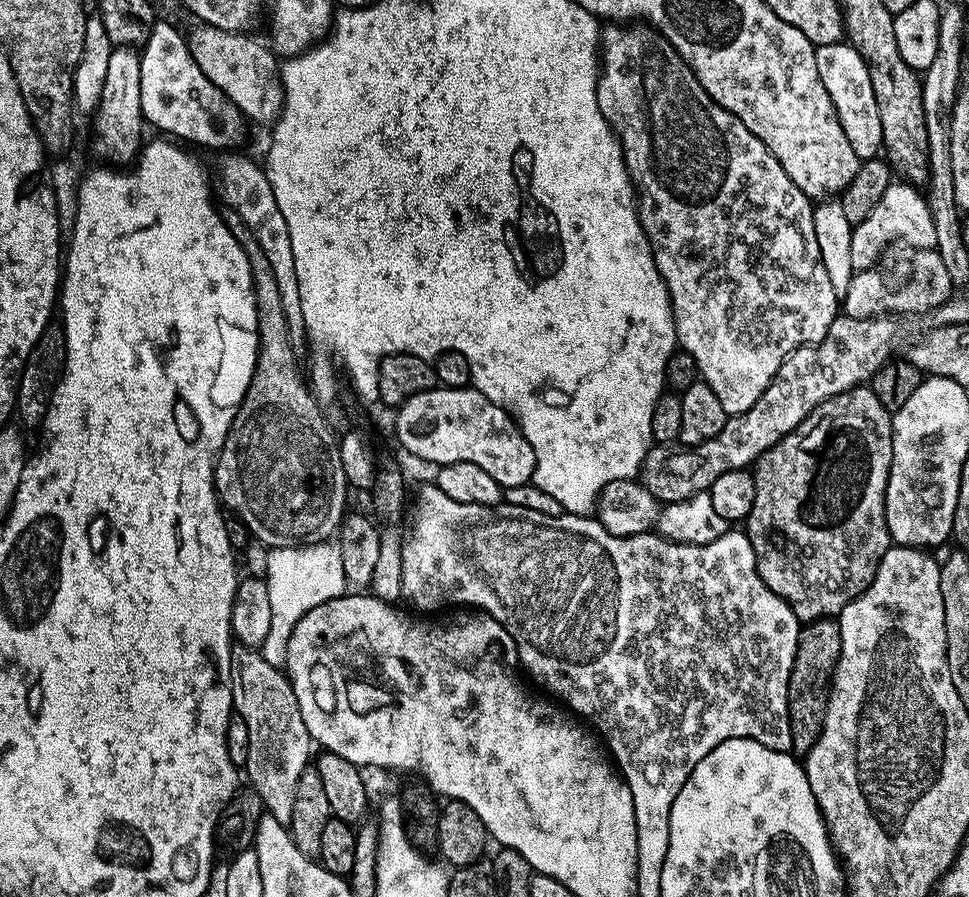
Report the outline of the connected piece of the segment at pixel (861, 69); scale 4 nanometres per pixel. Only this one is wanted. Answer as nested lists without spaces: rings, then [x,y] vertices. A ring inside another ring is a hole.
[[[841,42],[817,48],[816,57],[818,58],[818,78],[822,78],[822,86],[826,86],[826,94],[830,94],[830,102],[834,106],[842,130],[846,130],[846,138],[850,140],[851,149],[854,150],[854,154],[858,154],[862,162],[877,159],[884,147],[882,123],[878,116],[878,107],[870,77],[867,74],[866,62],[860,56],[860,51],[851,43]]]

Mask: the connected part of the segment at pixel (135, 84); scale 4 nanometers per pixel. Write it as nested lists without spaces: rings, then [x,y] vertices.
[[[113,47],[110,63],[106,65],[106,82],[102,82],[102,98],[91,120],[97,136],[92,148],[104,159],[101,161],[112,166],[124,166],[127,160],[137,159],[142,147],[140,131],[146,128],[142,114],[142,66],[137,49]]]

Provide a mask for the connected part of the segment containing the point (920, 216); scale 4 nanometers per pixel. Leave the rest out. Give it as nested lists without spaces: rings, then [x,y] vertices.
[[[892,182],[884,192],[884,196],[880,198],[880,202],[870,212],[870,216],[853,227],[850,242],[853,271],[864,271],[875,267],[889,244],[897,242],[920,249],[935,248],[937,244],[936,230],[927,199],[917,187],[906,182]]]

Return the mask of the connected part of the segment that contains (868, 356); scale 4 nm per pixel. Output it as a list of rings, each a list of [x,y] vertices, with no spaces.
[[[838,314],[826,332],[826,338],[794,350],[794,354],[782,362],[762,398],[758,398],[750,410],[729,416],[726,426],[722,426],[714,438],[691,446],[649,448],[644,466],[638,473],[639,483],[650,490],[656,500],[673,504],[708,491],[717,478],[730,470],[755,465],[762,453],[793,432],[818,405],[871,381],[876,371],[889,363],[891,356],[888,355],[900,336],[900,324],[896,320],[899,319],[892,314],[873,316],[871,320]]]

